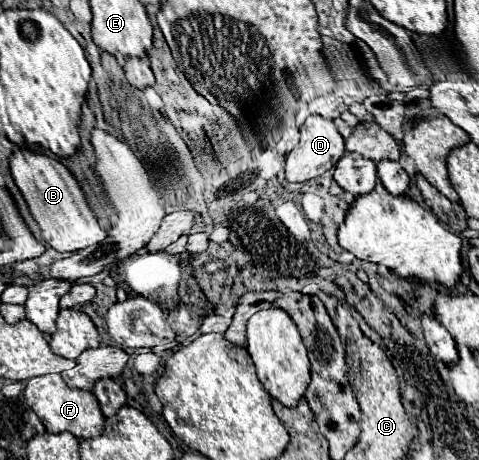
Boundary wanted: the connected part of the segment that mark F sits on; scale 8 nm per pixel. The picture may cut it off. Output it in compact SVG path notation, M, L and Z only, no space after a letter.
M52 373L28 379L26 381L26 391L24 391L26 403L34 409L34 413L44 423L48 433L68 431L68 433L72 433L76 437L82 437L82 439L100 435L102 425L104 425L104 415L100 411L98 399L90 391L70 389L60 375L61 373Z

